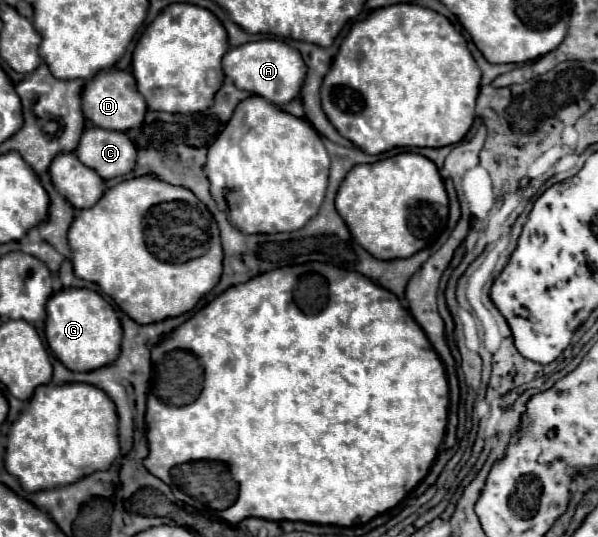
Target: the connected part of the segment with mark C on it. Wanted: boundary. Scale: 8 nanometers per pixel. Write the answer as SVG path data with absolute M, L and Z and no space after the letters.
M101 127L85 129L75 155L103 179L123 177L135 167L135 145L121 131Z

